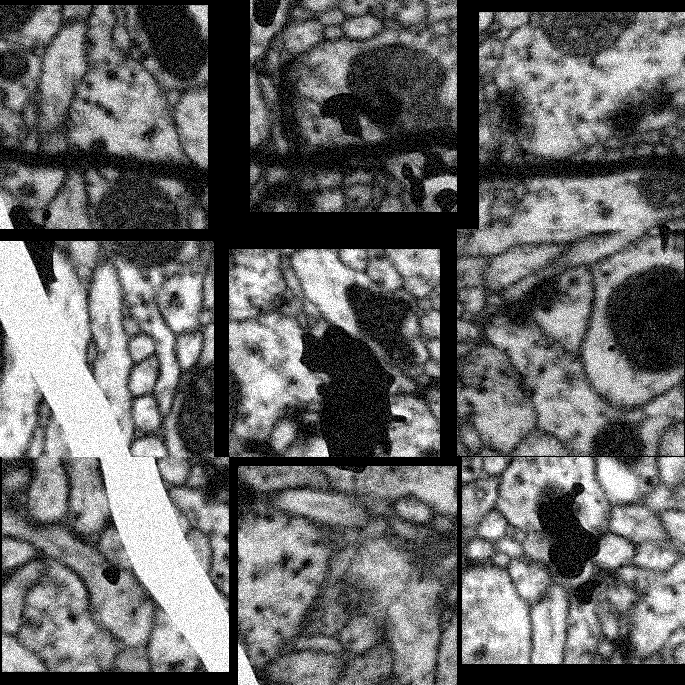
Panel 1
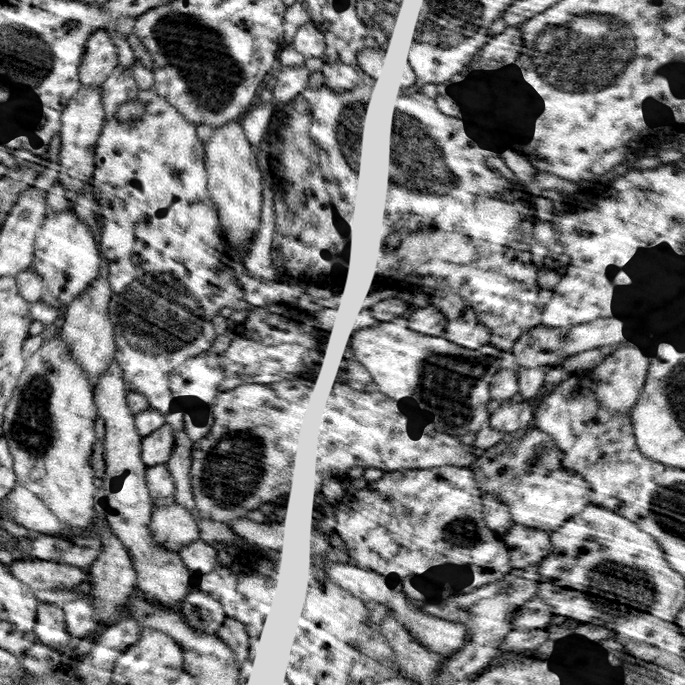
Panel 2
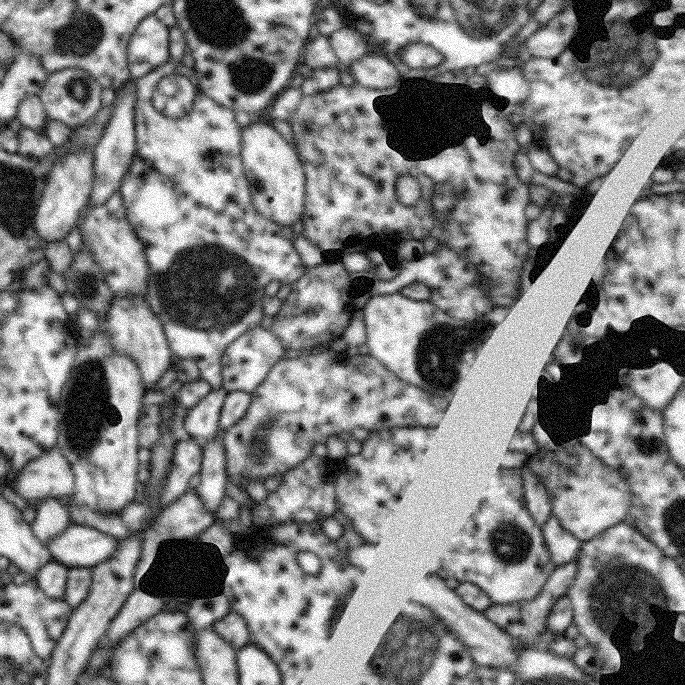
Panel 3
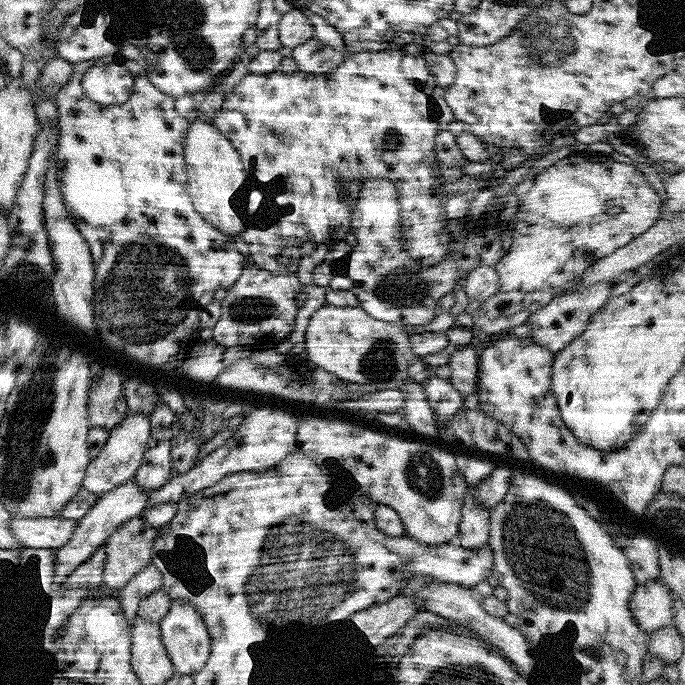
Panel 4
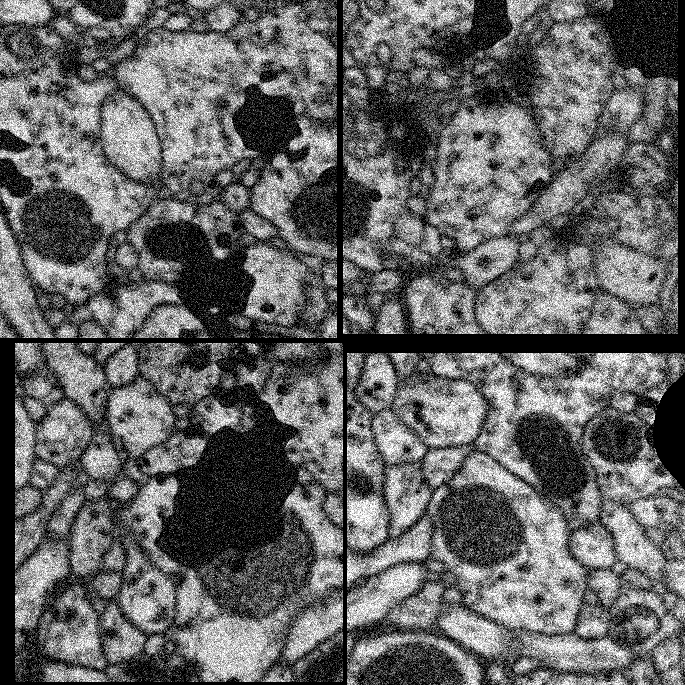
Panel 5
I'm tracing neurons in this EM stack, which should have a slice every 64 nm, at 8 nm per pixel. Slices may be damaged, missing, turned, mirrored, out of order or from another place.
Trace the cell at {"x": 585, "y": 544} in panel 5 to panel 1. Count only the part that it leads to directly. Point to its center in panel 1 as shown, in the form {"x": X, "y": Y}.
{"x": 610, "y": 551}

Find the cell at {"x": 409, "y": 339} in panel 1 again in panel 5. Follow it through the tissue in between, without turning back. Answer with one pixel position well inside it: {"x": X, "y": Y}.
{"x": 269, "y": 285}

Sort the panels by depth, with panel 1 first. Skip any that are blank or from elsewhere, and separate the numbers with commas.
1, 2, 3, 4, 5

